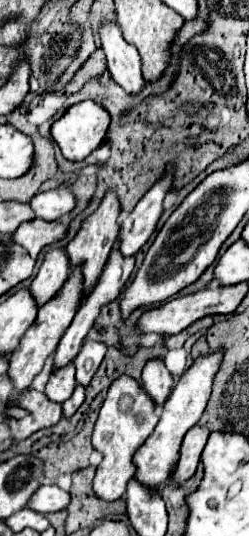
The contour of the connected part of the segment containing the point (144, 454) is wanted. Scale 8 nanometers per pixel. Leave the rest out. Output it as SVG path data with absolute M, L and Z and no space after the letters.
M214 350L208 354L202 354L194 360L194 364L176 380L168 400L162 406L162 414L160 414L160 422L156 424L154 432L150 434L150 438L146 438L146 442L138 448L138 452L134 454L134 464L136 464L136 478L148 486L148 488L160 488L170 472L174 470L174 464L178 460L178 450L182 444L184 434L198 424L208 398L210 398L210 390L212 390L212 380L216 376L216 372L220 370L224 358L224 350Z

